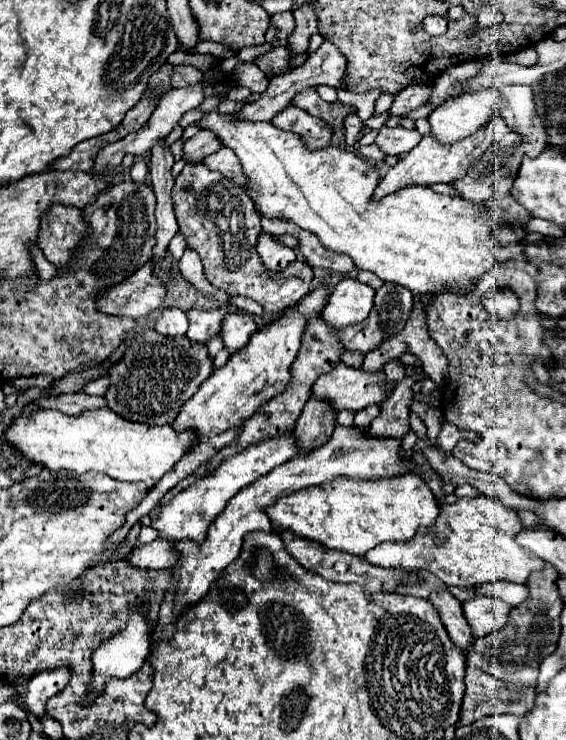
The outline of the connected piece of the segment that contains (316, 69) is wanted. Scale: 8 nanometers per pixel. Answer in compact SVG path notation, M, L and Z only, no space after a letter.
M325 40L325 42L319 46L319 50L313 52L313 54L309 56L309 60L307 60L303 66L293 68L293 70L289 70L287 74L273 76L273 78L269 80L267 90L261 94L261 98L259 98L257 102L245 104L245 108L239 112L239 118L243 118L243 120L253 120L253 122L257 122L257 120L273 120L281 110L285 110L285 108L289 106L289 102L293 100L293 96L295 96L297 92L301 92L303 88L315 86L315 84L325 84L325 86L331 86L331 88L337 88L337 90L339 90L339 88L341 88L341 90L347 90L347 86L345 86L345 82L343 82L345 76L347 76L345 68L347 68L347 58L345 58L341 52L338 52L335 44L331 44L329 40Z

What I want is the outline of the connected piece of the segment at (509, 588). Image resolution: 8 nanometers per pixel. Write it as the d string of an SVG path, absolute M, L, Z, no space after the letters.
M491 582L491 584L483 584L483 586L475 586L473 588L477 594L483 596L491 596L497 600L505 600L511 606L521 604L527 598L527 586L525 584L501 584L501 582Z

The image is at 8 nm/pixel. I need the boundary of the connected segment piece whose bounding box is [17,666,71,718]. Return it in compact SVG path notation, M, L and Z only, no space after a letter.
M63 666L63 668L55 668L55 670L43 670L39 674L35 674L27 686L19 686L17 690L21 694L21 700L25 704L25 710L33 712L37 718L43 716L45 712L45 702L59 694L71 680L71 668Z

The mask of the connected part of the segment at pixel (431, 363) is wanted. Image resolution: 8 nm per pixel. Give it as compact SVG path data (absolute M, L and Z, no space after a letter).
M417 294L415 298L413 298L413 310L411 310L411 316L409 316L409 320L407 320L407 324L403 326L403 330L399 332L399 334L395 334L395 336L391 336L391 338L387 338L387 340L383 340L383 344L379 344L379 348L375 348L375 350L371 350L369 354L365 354L365 362L363 362L363 368L369 372L377 372L377 370L383 370L383 366L385 366L385 362L389 362L389 360L395 360L395 358L399 358L401 354L405 354L405 352L411 352L411 354L415 354L421 362L423 362L423 372L437 384L437 386L443 386L445 384L445 380L449 378L449 366L447 366L447 358L445 358L445 354L443 354L443 350L431 340L431 336L429 336L429 332L427 332L427 320L425 320L425 304L423 304L423 298Z

